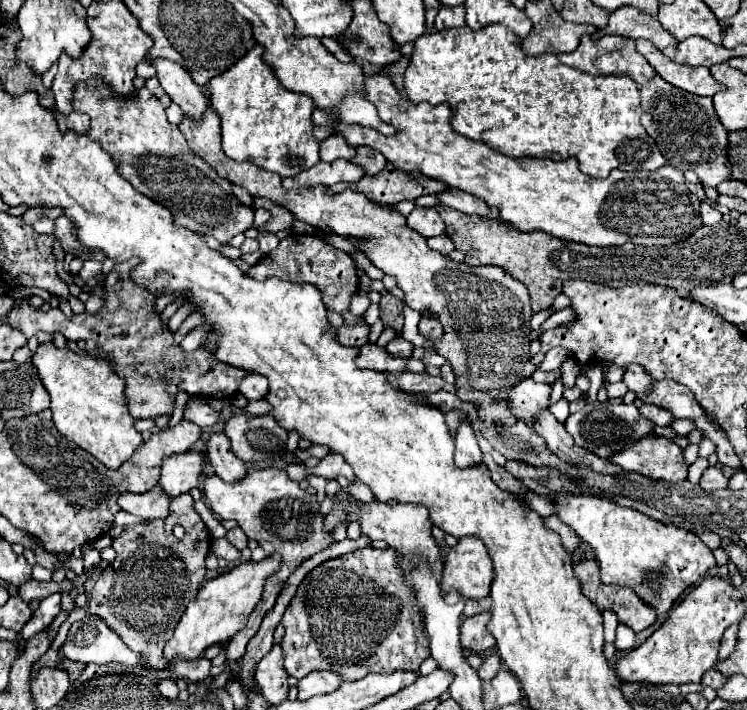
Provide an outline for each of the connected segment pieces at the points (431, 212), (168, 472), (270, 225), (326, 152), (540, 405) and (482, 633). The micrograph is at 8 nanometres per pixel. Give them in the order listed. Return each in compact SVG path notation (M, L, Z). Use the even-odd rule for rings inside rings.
M417 206L409 216L407 216L407 226L415 232L419 232L425 238L441 236L445 232L445 222L441 220L439 212L435 208L421 208Z
M185 452L185 454L169 456L163 462L159 482L161 482L163 490L171 498L175 498L183 492L189 492L191 488L195 488L199 484L205 464L207 464L205 452Z
M265 198L255 200L255 208L267 208L267 210L271 212L269 222L267 222L265 228L263 228L263 230L267 230L267 232L275 232L275 234L277 234L279 230L287 230L287 228L291 228L291 224L293 224L293 220L295 220L293 216L289 216L289 212L287 212L285 208L281 208L281 206L265 200Z
M331 134L327 140L321 142L321 160L337 160L337 158L347 158L351 160L355 156L355 148L347 146L347 142L339 134Z
M529 378L513 386L509 392L509 404L513 408L513 414L533 430L537 414L549 408L549 394L551 384L539 384Z
M483 612L467 618L461 624L461 646L469 648L471 642L495 642L495 638L487 632L489 620L491 620L491 612Z

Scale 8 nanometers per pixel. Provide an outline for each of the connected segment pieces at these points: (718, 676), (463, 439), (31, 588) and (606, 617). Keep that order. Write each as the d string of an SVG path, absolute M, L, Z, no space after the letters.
M711 668L711 670L707 670L705 674L703 674L703 678L701 678L701 682L705 684L705 686L711 686L711 688L721 688L723 684L725 684L725 676L721 674L721 672L717 672L715 668Z
M463 422L457 428L457 438L455 438L455 464L459 468L467 468L467 466L477 466L481 464L481 450L479 444L475 440L473 428L469 422Z
M29 580L29 582L25 582L25 586L17 588L17 596L19 596L23 602L31 602L31 600L43 600L43 598L51 596L53 592L61 592L61 590L73 590L73 584L71 584L69 580L65 580L63 584Z
M601 610L601 614L603 614L603 622L605 622L605 640L613 642L615 628L617 628L617 616L613 614L613 610Z

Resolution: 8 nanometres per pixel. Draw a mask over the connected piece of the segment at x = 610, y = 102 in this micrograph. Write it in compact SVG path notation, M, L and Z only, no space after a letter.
M489 24L479 32L469 26L431 32L415 40L411 64L405 72L405 92L411 102L451 104L453 128L471 138L483 140L507 156L535 158L577 158L581 172L605 178L611 170L659 170L665 160L655 140L641 126L641 94L629 76L593 76L565 66L555 54L527 56L521 40L503 24Z

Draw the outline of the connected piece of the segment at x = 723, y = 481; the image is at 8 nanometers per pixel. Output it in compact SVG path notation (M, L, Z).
M707 468L701 478L701 488L709 490L709 492L727 488L727 484L729 484L729 478L723 474L721 468Z

